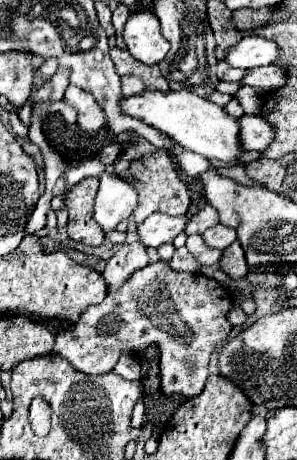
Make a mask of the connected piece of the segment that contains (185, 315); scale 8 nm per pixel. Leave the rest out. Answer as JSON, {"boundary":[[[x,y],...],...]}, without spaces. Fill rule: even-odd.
{"boundary":[[[158,261],[144,269],[138,269],[128,283],[112,293],[100,305],[88,307],[80,321],[66,333],[60,333],[54,343],[54,353],[60,353],[82,373],[102,375],[114,369],[122,353],[136,353],[144,345],[156,343],[160,347],[160,377],[162,391],[200,395],[208,377],[208,363],[214,349],[224,343],[232,331],[232,323],[226,319],[234,299],[226,287],[200,273],[178,273],[168,267],[166,261]],[[112,319],[120,321],[118,331],[100,333],[100,325],[112,325]]]}

